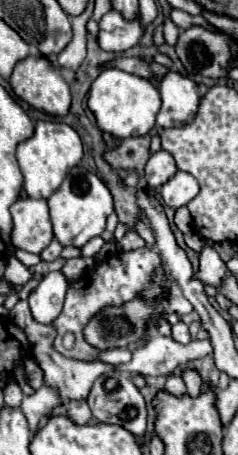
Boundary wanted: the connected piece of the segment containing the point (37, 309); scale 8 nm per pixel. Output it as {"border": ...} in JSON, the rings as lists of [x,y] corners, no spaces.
{"border":[[[50,271],[46,273],[38,287],[28,295],[28,305],[32,311],[32,317],[38,323],[52,323],[56,315],[60,315],[64,305],[64,295],[68,289],[68,279],[62,271]]]}

